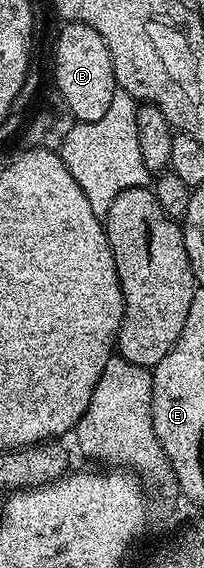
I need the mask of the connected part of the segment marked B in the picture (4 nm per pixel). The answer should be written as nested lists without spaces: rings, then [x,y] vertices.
[[[73,22],[61,25],[58,32],[58,41],[54,44],[54,84],[58,87],[61,103],[74,115],[78,122],[96,122],[112,103],[112,94],[116,91],[114,71],[112,70],[112,58],[108,54],[108,46],[92,26],[84,26]]]

